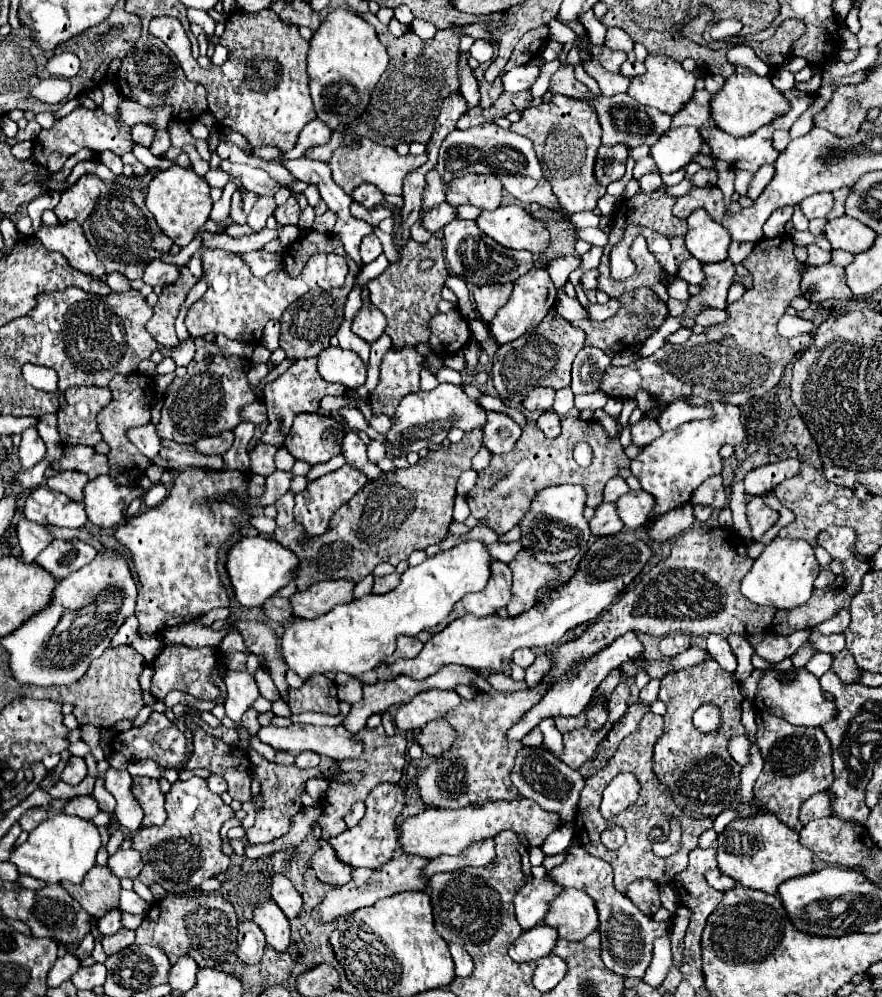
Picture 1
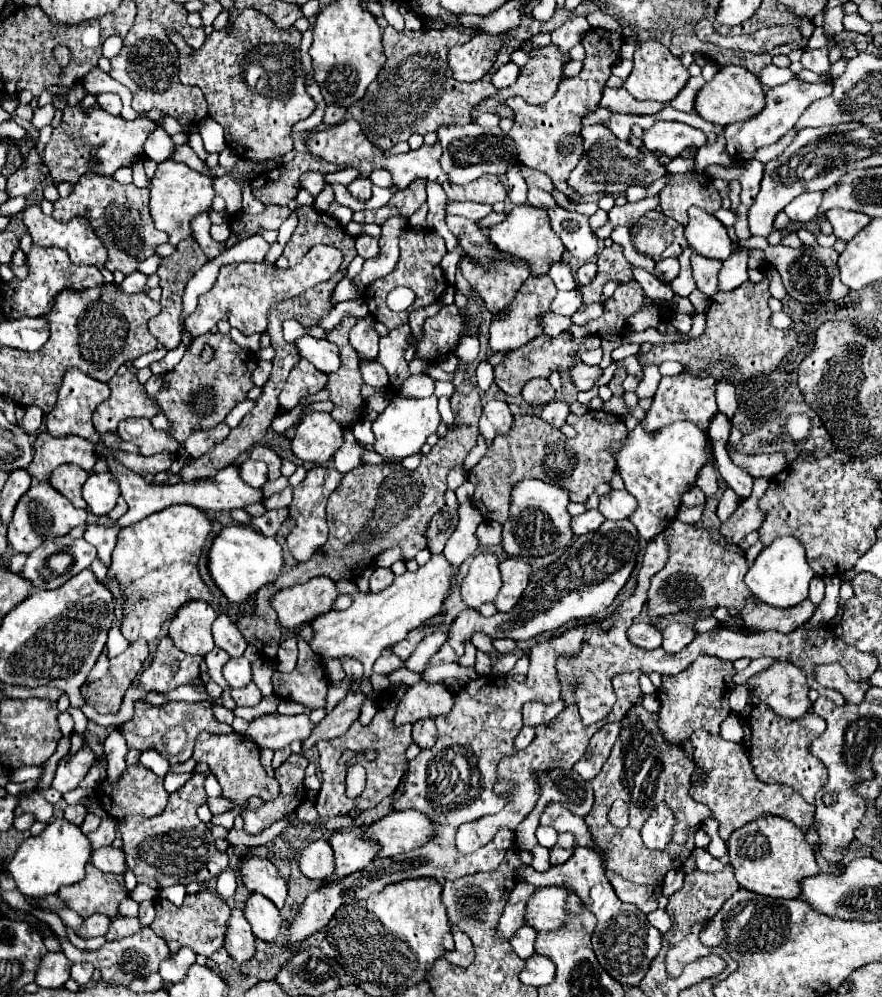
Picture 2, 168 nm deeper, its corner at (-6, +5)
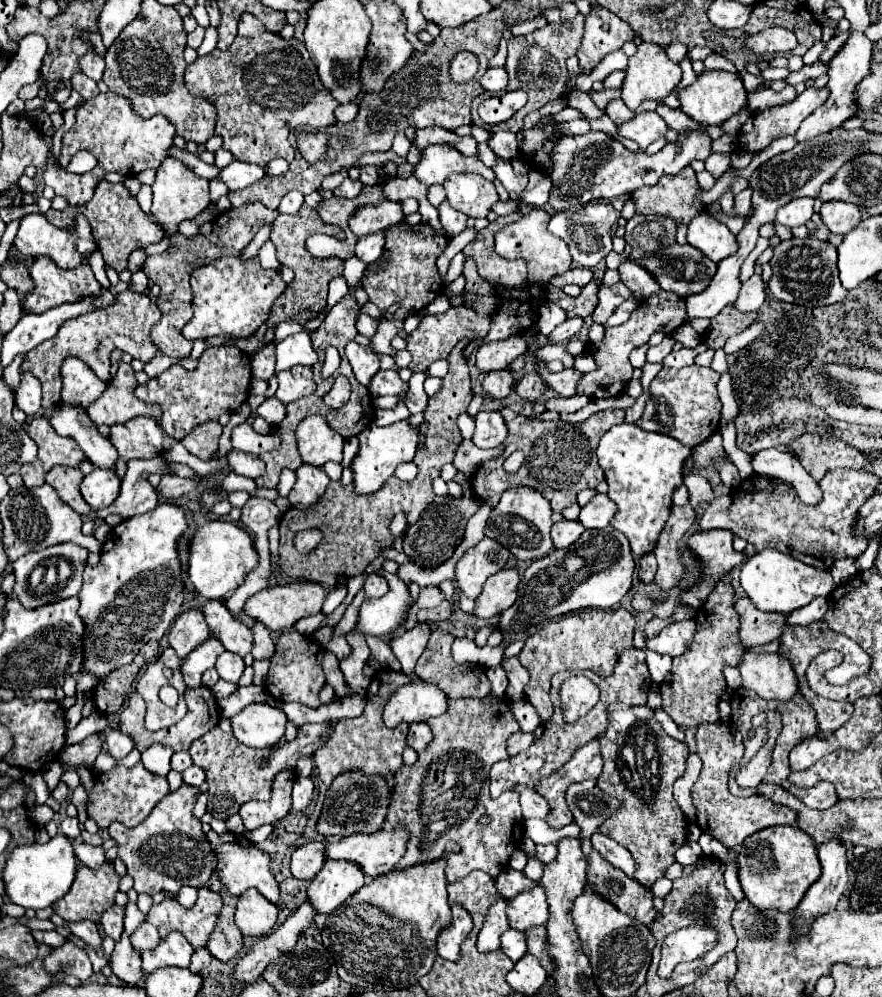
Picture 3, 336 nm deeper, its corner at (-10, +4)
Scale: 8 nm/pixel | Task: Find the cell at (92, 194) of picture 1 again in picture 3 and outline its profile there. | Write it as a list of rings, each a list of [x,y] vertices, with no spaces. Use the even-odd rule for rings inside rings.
[[[102,180],[96,186],[94,196],[92,196],[90,202],[86,202],[86,204],[82,204],[78,208],[68,206],[62,212],[50,208],[46,212],[46,218],[48,218],[50,224],[54,224],[58,228],[74,228],[74,220],[76,220],[78,214],[88,218],[88,222],[92,226],[94,240],[98,244],[98,250],[104,256],[104,262],[108,266],[112,266],[114,270],[118,270],[118,272],[126,270],[130,252],[134,252],[136,248],[142,248],[142,246],[148,246],[148,244],[154,244],[154,242],[162,240],[162,228],[158,224],[150,222],[150,218],[140,210],[136,198],[130,196],[128,190],[122,184],[110,184],[110,182]]]

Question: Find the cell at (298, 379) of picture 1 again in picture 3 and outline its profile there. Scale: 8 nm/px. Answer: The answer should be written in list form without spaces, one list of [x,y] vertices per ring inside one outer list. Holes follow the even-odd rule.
[[[294,366],[290,370],[276,372],[276,378],[278,378],[276,398],[282,404],[290,404],[302,396],[310,396],[316,392],[312,370],[308,366]]]

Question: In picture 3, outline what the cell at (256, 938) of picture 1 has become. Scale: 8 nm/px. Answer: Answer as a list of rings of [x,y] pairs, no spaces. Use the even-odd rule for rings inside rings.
[[[226,904],[218,914],[216,928],[206,942],[206,950],[210,950],[210,954],[220,962],[228,962],[242,950],[242,942],[242,934],[234,924],[234,906]]]

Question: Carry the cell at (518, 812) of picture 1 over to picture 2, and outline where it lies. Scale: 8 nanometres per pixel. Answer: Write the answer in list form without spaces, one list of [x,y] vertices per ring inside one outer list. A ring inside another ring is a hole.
[[[404,809],[404,811],[392,811],[384,819],[372,823],[366,829],[366,837],[382,845],[378,857],[390,857],[412,851],[428,843],[432,839],[434,827],[436,825],[432,823],[432,819],[422,811]]]

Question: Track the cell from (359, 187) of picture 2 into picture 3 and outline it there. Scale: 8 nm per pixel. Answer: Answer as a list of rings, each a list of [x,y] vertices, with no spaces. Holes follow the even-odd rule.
[[[346,178],[336,190],[332,190],[332,194],[334,196],[342,196],[342,198],[354,198],[354,196],[358,196],[360,190],[362,190],[362,184],[358,180]]]

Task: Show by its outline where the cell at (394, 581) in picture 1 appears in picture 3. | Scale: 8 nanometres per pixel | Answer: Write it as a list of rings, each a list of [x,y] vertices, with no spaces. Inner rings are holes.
[[[368,574],[362,588],[364,588],[366,598],[380,598],[380,596],[384,596],[388,592],[388,582],[378,574]]]

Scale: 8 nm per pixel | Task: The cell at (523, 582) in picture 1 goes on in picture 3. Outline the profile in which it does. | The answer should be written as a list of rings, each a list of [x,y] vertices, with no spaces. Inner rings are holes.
[[[504,568],[502,572],[490,576],[480,596],[476,598],[474,616],[488,620],[510,608],[516,600],[518,582],[520,582],[520,574],[516,568]]]

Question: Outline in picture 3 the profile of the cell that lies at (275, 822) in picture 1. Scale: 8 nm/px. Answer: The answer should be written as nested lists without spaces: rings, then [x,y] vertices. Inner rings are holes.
[[[284,770],[274,778],[272,796],[268,802],[246,802],[240,806],[240,818],[246,830],[256,830],[264,824],[274,824],[282,820],[292,808],[292,786],[294,770]]]

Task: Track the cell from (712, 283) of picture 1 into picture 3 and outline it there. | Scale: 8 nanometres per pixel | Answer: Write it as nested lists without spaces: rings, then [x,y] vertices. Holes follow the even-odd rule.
[[[672,244],[670,248],[660,248],[658,252],[646,256],[646,258],[632,258],[632,262],[646,268],[654,276],[656,284],[662,290],[674,292],[674,294],[684,296],[684,298],[690,296],[690,294],[702,292],[710,284],[710,280],[712,280],[712,276],[716,272],[716,264],[710,258],[702,256],[702,252],[698,252],[690,244]]]

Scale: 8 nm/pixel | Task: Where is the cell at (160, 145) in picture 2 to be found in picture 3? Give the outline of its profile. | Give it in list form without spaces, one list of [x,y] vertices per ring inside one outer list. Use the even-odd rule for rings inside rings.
[[[176,146],[174,148],[170,148],[170,154],[174,156],[174,158],[178,158],[178,160],[182,160],[196,176],[200,176],[200,178],[206,178],[206,180],[214,180],[214,178],[218,178],[218,174],[220,174],[220,168],[216,168],[216,166],[210,166],[210,164],[204,164],[196,154],[190,154],[190,152],[182,152],[182,150],[178,150]]]

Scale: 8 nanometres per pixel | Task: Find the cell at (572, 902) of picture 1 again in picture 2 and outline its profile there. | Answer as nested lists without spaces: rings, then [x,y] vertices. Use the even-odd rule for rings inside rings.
[[[566,887],[538,889],[526,911],[526,923],[536,931],[558,931],[566,925]]]

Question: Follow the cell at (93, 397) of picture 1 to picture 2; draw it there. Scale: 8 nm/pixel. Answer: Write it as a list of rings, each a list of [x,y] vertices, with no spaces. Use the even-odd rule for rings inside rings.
[[[78,369],[66,371],[64,383],[62,383],[62,387],[58,391],[58,403],[56,403],[54,411],[46,417],[46,429],[48,429],[48,433],[54,435],[54,437],[78,435],[78,437],[88,439],[90,443],[98,443],[100,441],[100,435],[94,429],[94,425],[92,425],[92,413],[108,397],[110,397],[110,387],[106,383],[96,381],[96,379],[84,375]]]

